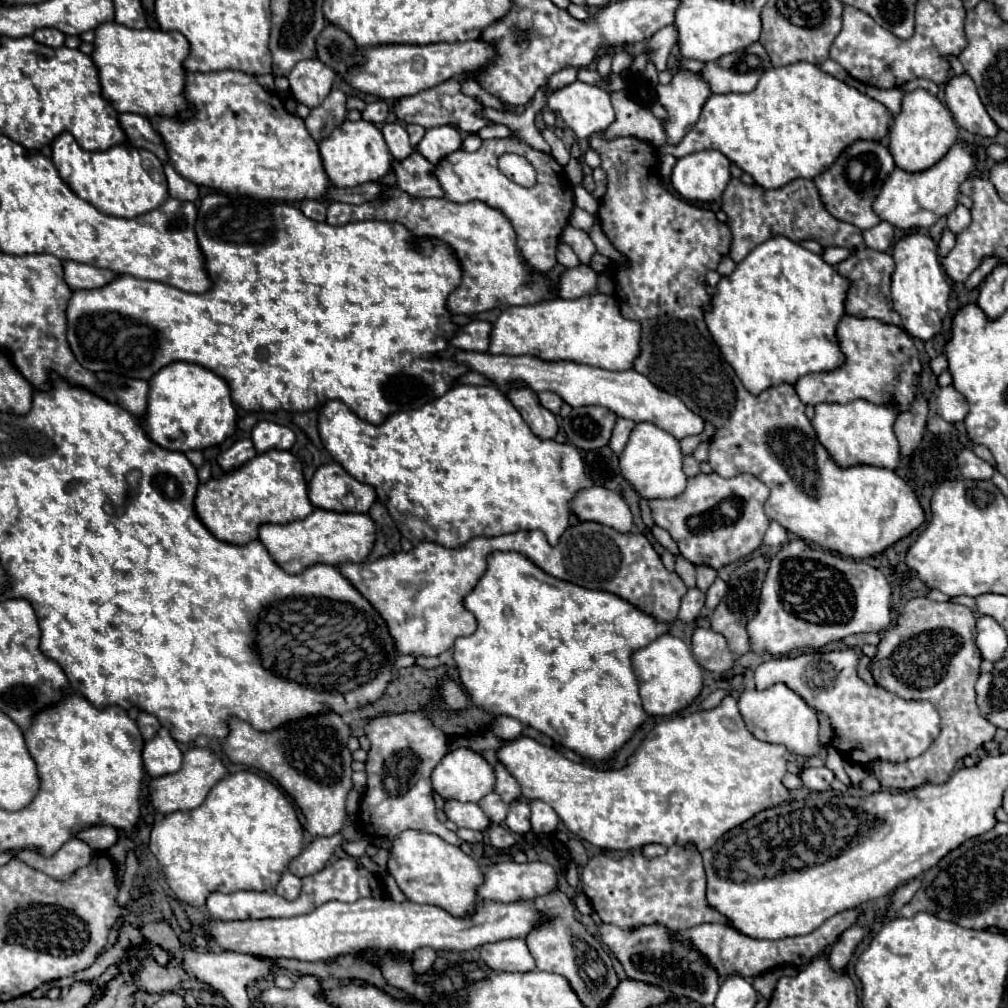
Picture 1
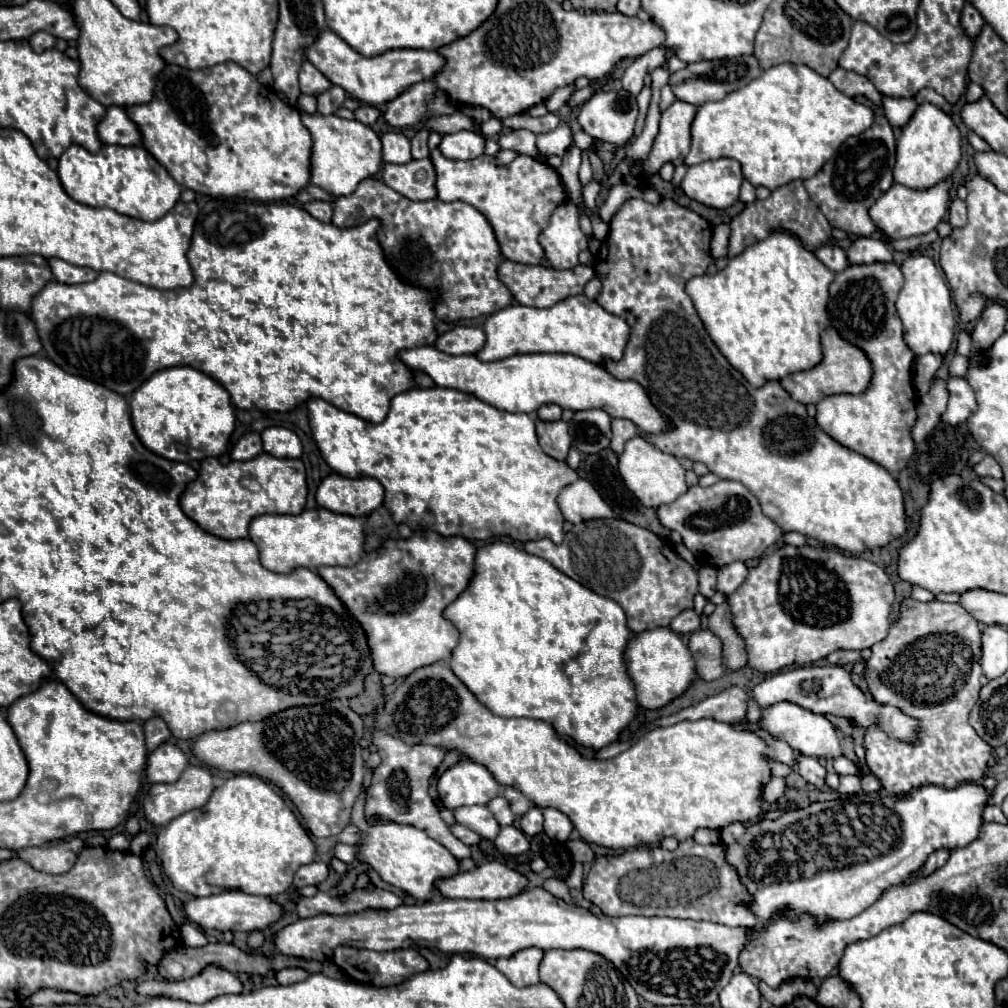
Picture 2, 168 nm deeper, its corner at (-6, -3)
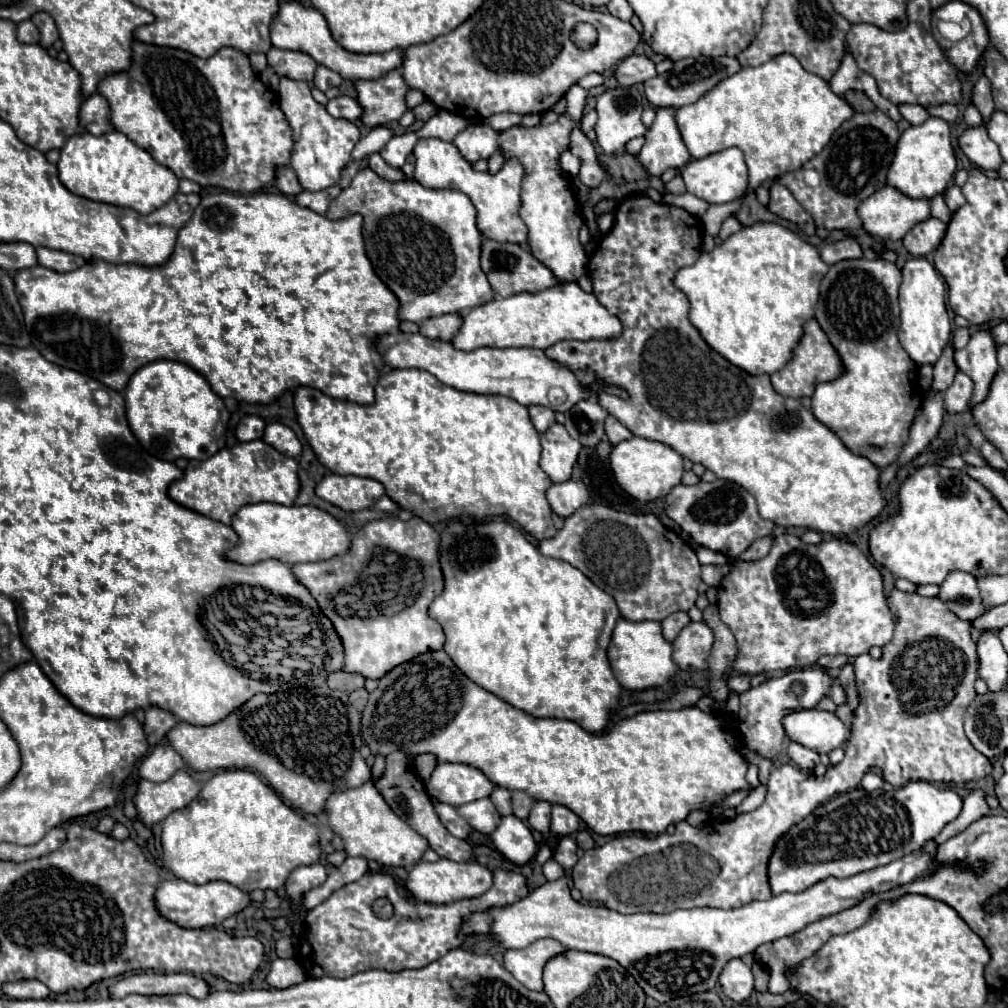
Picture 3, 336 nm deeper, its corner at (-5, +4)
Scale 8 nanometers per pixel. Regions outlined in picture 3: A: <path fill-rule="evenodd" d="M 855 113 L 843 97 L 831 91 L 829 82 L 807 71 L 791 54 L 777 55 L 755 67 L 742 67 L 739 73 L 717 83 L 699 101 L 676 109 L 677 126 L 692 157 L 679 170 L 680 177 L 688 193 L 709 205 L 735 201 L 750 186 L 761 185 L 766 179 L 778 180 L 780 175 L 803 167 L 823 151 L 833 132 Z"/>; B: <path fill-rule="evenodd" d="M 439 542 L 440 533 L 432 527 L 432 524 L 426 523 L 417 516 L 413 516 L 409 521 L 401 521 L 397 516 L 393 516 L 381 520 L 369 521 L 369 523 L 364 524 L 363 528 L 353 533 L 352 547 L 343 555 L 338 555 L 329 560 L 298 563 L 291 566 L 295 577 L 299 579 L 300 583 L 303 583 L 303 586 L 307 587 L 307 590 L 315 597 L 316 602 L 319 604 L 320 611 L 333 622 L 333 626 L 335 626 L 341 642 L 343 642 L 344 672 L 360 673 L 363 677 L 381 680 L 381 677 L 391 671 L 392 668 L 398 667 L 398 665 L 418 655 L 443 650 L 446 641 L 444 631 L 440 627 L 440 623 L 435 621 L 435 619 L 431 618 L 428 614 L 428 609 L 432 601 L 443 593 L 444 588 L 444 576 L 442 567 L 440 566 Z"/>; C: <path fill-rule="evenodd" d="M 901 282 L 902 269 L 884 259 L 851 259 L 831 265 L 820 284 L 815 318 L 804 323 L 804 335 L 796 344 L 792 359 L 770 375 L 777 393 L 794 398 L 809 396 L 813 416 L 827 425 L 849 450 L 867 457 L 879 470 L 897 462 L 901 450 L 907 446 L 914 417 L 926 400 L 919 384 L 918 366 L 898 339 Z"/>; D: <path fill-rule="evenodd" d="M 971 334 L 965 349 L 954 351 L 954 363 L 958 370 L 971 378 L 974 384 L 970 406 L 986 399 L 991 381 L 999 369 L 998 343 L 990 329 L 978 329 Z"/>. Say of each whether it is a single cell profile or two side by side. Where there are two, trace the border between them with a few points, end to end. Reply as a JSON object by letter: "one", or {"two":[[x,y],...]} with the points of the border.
{"A":{"two":[[692,158],[700,158],[736,146],[743,154],[747,182],[750,185]]},"B":"one","C":{"two":[[814,319],[836,350],[844,370],[837,378],[820,382],[810,397]]},"D":"one"}

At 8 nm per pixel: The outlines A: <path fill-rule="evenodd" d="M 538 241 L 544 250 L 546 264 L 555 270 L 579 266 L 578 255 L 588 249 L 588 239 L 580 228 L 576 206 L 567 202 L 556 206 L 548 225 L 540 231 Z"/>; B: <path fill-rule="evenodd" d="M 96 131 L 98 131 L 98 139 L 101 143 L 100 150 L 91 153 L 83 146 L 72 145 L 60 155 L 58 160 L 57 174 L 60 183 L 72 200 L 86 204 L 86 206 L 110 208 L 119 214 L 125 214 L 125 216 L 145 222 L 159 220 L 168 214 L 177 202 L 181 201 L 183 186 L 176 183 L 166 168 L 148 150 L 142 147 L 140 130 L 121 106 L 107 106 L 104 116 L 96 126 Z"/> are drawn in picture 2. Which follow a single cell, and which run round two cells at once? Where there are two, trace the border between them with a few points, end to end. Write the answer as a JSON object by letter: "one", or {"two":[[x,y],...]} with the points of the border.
{"A":"one","B":{"two":[[101,145],[121,145],[140,145]]}}

